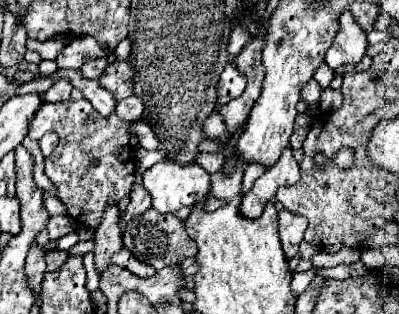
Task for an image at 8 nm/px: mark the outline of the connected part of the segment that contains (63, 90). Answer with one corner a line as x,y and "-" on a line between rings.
59,79
57,83
51,85
51,89
43,95
43,101
47,103
57,103
57,101
67,101
71,95
71,83
67,79

